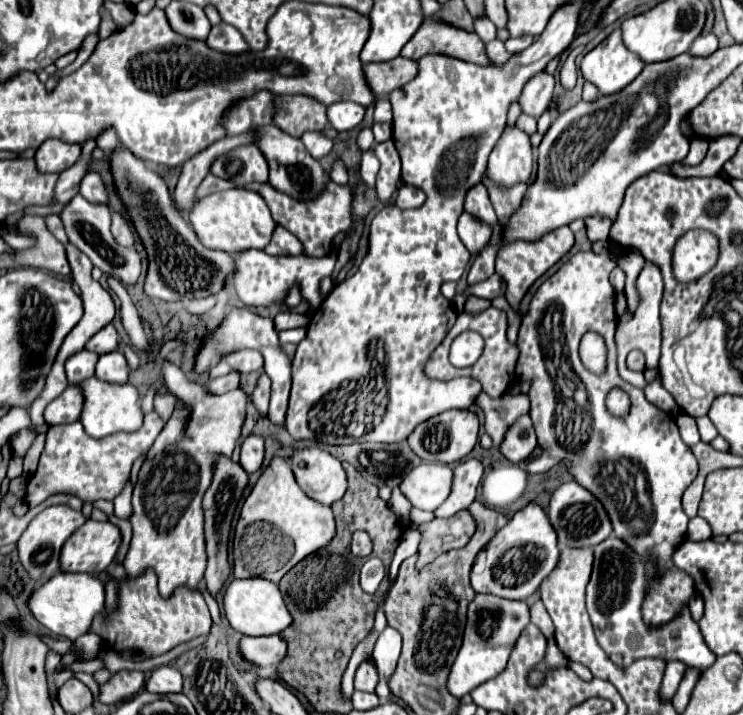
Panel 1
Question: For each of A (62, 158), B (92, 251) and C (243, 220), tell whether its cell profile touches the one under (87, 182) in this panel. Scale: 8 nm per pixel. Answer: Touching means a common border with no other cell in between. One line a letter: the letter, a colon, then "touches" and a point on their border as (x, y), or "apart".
A: apart
B: touches (91, 200)
C: apart

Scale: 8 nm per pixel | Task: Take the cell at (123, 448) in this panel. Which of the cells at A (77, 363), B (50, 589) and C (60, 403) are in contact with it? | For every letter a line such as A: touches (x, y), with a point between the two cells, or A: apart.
A: apart
B: apart
C: touches (63, 423)

